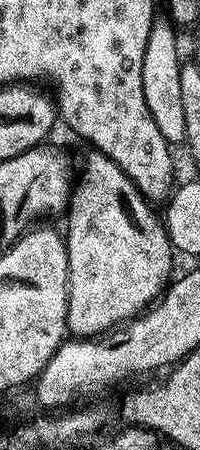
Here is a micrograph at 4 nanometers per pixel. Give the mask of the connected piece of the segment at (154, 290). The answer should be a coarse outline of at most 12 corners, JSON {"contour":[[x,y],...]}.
{"contour":[[89,150],[63,228],[66,329],[92,338],[170,283],[165,225]]}

